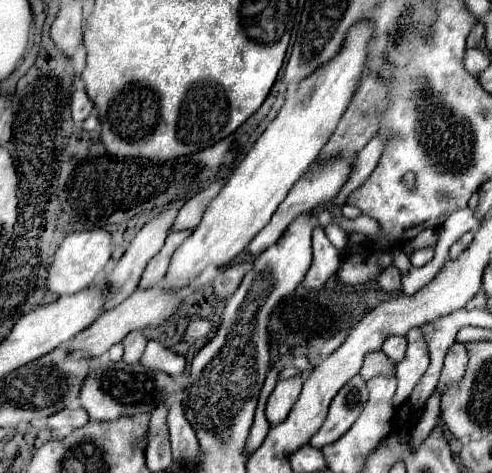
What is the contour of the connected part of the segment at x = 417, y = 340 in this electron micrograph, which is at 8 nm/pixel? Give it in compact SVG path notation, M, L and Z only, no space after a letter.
M414 329L406 335L408 339L408 349L406 349L406 357L402 363L396 365L396 377L398 377L398 389L396 395L392 399L392 407L398 409L412 393L414 385L420 381L422 373L428 369L428 347L426 341L420 333L420 329Z

